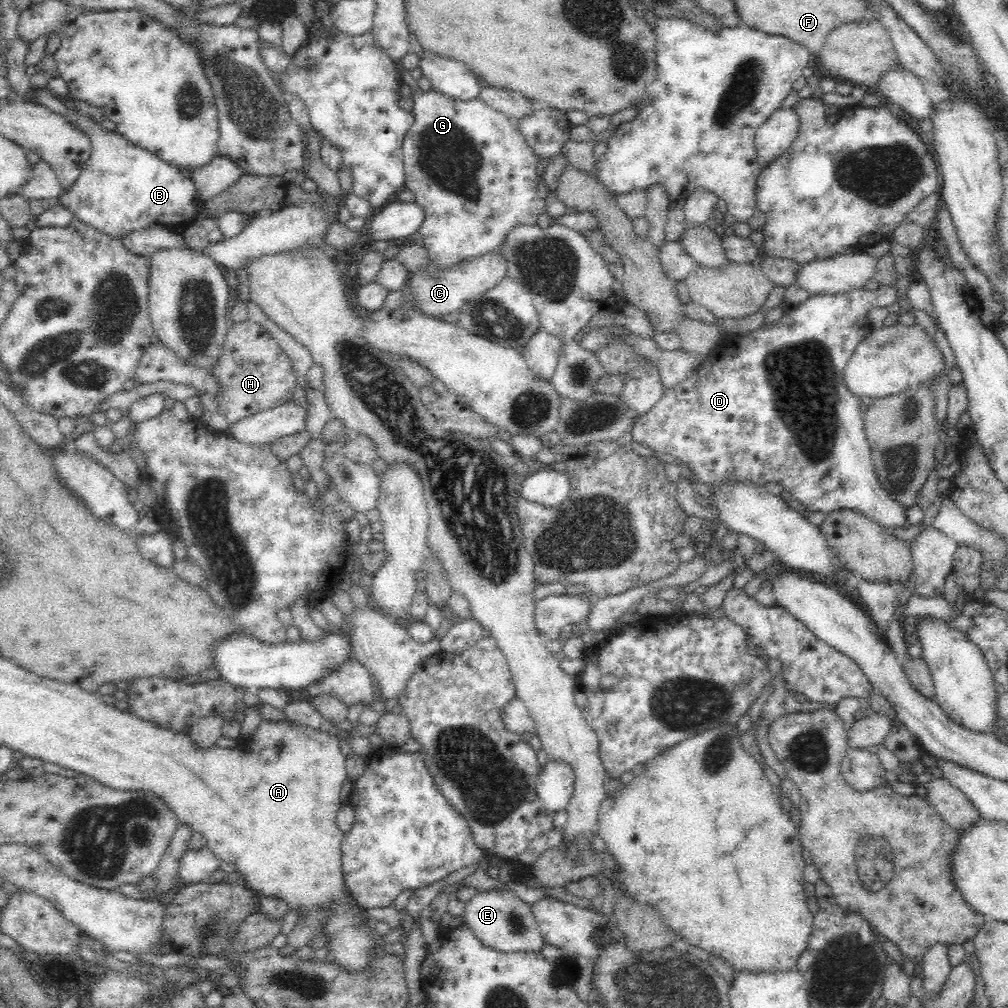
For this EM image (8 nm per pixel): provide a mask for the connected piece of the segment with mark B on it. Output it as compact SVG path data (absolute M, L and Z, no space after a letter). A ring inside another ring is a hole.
M78 116L73 124L91 140L91 155L76 184L59 195L59 205L66 207L74 218L118 239L149 226L184 232L195 223L202 199L186 172L133 145L115 130L94 126L90 117Z

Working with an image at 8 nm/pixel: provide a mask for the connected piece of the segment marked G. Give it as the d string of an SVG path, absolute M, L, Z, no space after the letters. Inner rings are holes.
M420 88L415 92L409 93L414 102L411 113L414 115L415 119L410 130L405 134L402 143L403 163L406 176L404 188L414 193L416 199L414 202L424 210L424 222L422 222L418 234L420 234L420 238L422 238L424 247L427 248L429 258L435 262L435 265L438 268L450 268L450 266L456 266L456 264L460 264L460 262L464 262L464 260L484 256L484 254L488 254L488 252L498 253L500 247L504 245L506 236L516 226L536 225L538 216L546 210L549 203L549 200L540 199L536 192L538 175L541 173L542 167L539 164L541 161L537 159L531 146L528 146L526 139L522 137L518 126L512 123L512 119L494 110L479 98L464 101L454 100L449 96L436 92L432 88L428 91L423 91Z

